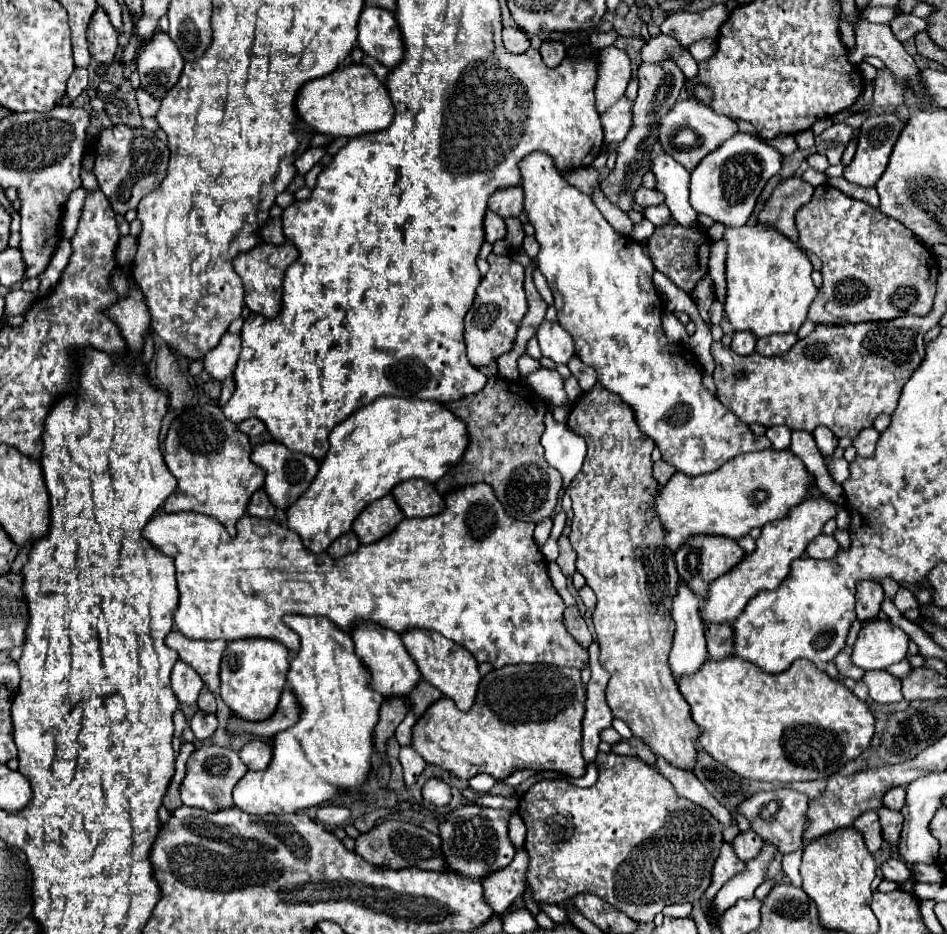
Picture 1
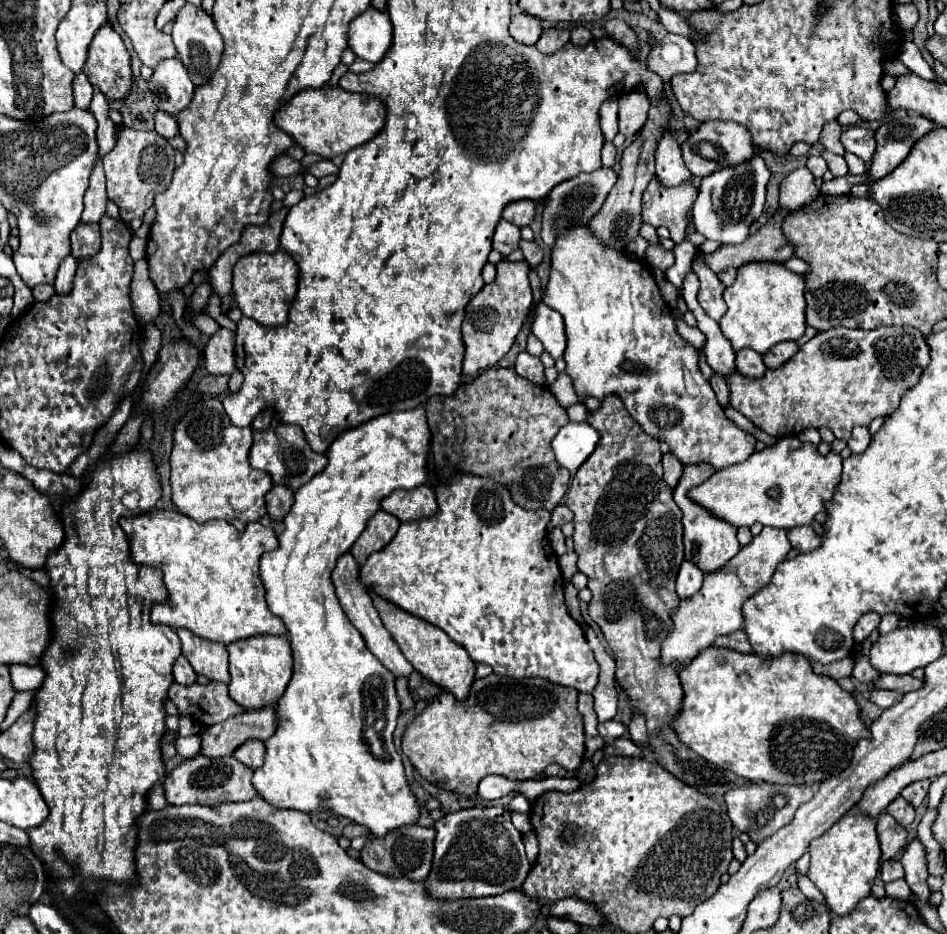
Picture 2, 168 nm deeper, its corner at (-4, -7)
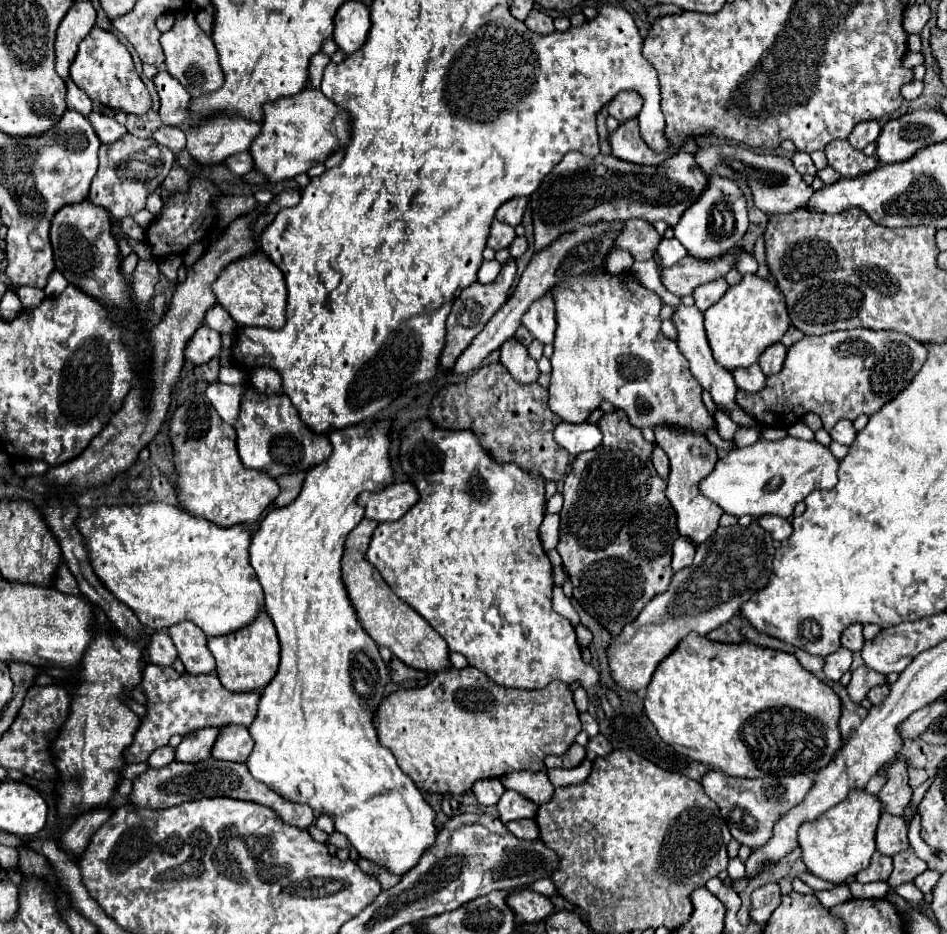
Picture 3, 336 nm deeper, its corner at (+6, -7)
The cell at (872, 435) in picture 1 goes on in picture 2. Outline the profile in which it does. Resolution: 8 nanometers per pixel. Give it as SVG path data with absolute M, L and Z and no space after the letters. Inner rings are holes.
M856 426L856 428L852 430L852 436L848 438L848 448L850 448L854 454L862 454L862 452L868 448L870 440L872 440L872 436L870 436L868 428L866 428L866 426Z

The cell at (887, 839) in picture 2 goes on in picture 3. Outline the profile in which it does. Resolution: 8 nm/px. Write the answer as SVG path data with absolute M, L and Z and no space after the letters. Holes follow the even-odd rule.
M882 812L882 818L878 822L878 832L876 832L878 852L882 852L884 856L894 856L906 850L910 846L906 834L908 834L908 828L904 818Z

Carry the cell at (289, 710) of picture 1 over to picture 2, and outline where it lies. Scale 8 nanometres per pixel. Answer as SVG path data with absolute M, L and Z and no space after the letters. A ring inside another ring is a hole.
M274 706L260 710L246 710L240 716L228 718L220 724L214 724L202 732L200 754L208 758L230 756L238 744L256 738L266 740L276 730Z

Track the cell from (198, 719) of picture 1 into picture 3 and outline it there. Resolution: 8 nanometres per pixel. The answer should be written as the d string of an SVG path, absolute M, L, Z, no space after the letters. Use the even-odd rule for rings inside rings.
M164 746L164 748L160 748L160 750L154 750L152 756L148 758L148 764L150 764L152 768L168 766L170 762L174 762L174 750L176 750L176 748L172 748L172 746Z

